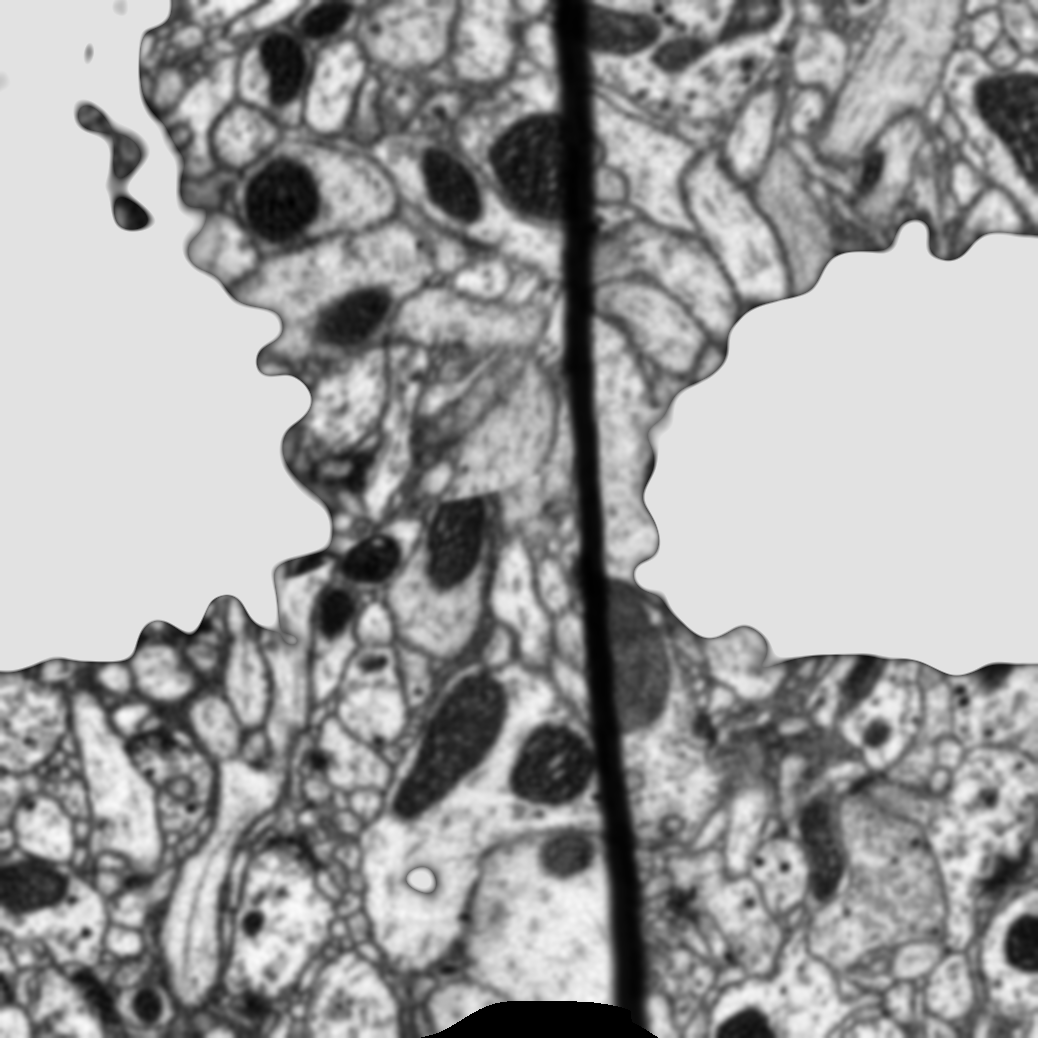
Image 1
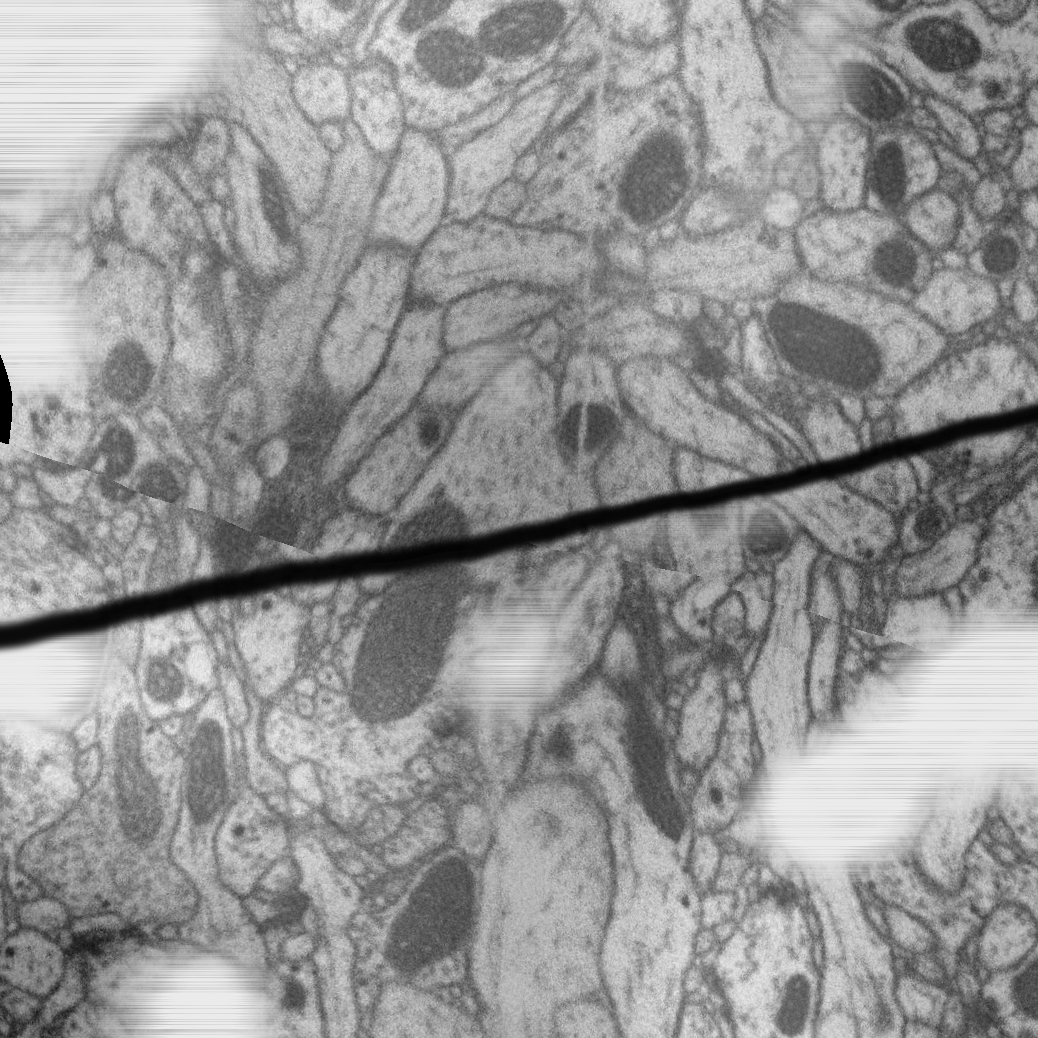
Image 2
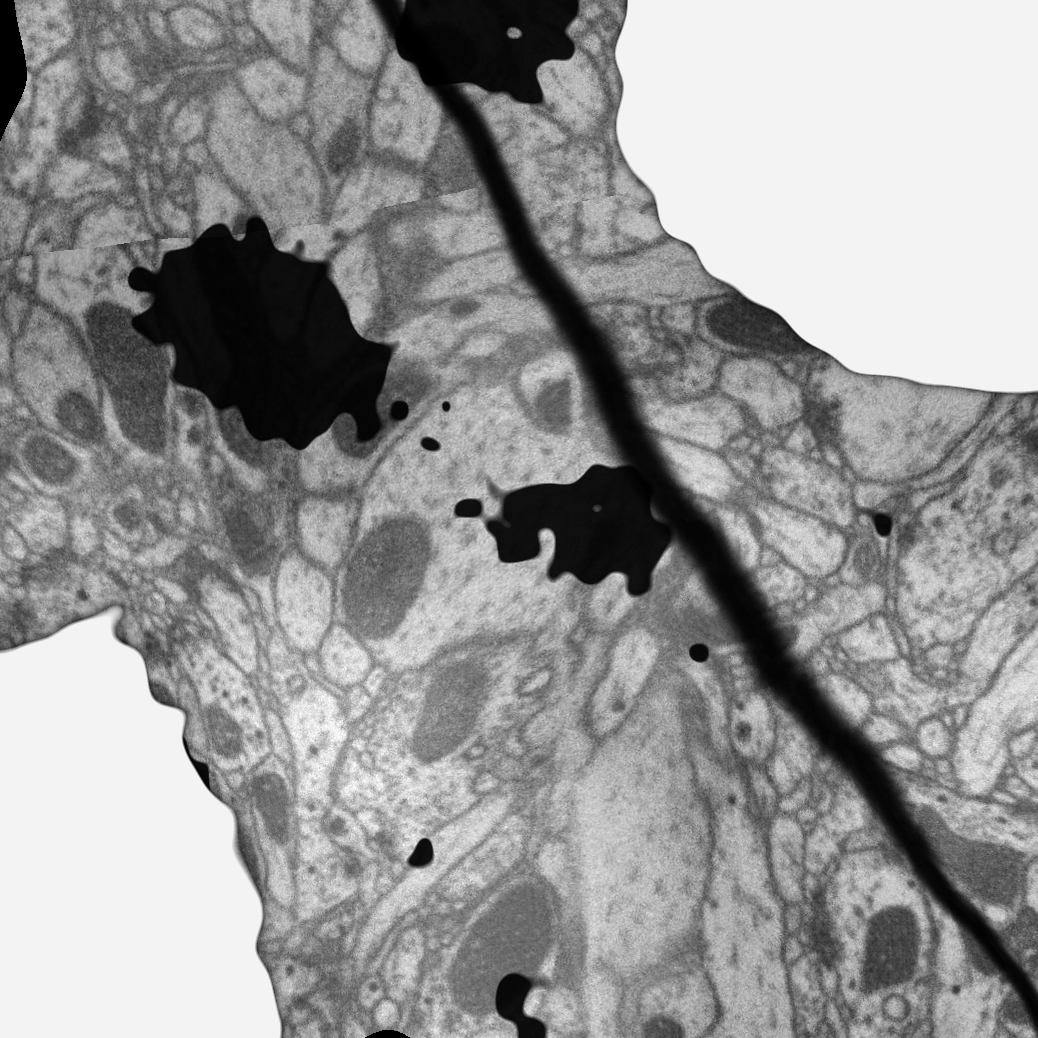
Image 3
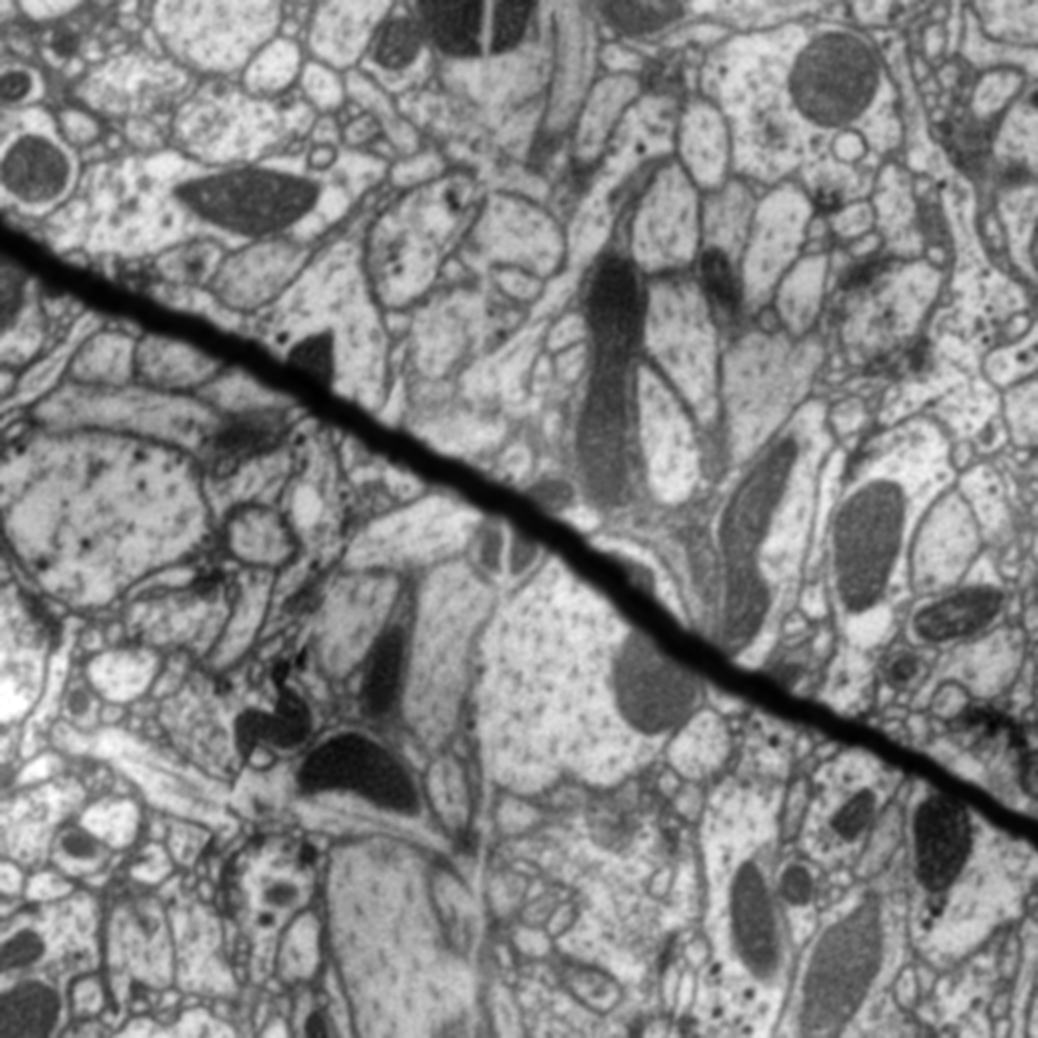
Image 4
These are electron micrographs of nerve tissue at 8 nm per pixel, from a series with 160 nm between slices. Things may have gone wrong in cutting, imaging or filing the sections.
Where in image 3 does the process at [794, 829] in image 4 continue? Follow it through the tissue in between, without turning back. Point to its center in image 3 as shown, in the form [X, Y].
[279, 745]

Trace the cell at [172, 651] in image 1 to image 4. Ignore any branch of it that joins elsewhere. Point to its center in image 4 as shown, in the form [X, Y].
[113, 820]

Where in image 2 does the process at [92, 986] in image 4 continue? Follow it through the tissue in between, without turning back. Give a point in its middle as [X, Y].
[910, 934]

